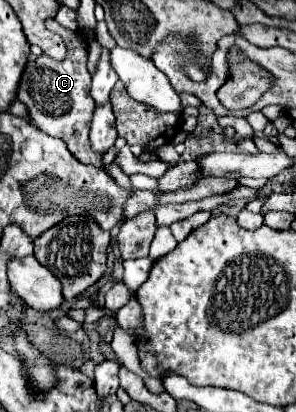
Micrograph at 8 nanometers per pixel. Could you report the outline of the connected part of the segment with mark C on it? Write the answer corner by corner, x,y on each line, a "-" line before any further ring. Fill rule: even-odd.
47,19
45,25
63,37
63,41
67,45
67,55
63,61
55,61
47,55
37,57
35,65
33,65
33,73
37,75
39,81
35,81
31,77
31,73
25,71
25,75
21,79
21,87
17,89
17,99
21,103
25,103
27,113
29,113
29,121
37,129
41,129
43,133
63,139
77,161
81,161
85,165
103,167
101,165
103,155
93,153
93,149
89,147
89,125
91,125
91,117
93,117
95,107
93,107
93,99
89,95
91,75
85,67
87,65
87,43
83,41
79,31
65,29
55,19
-
25,85
29,85
29,87
25,89

